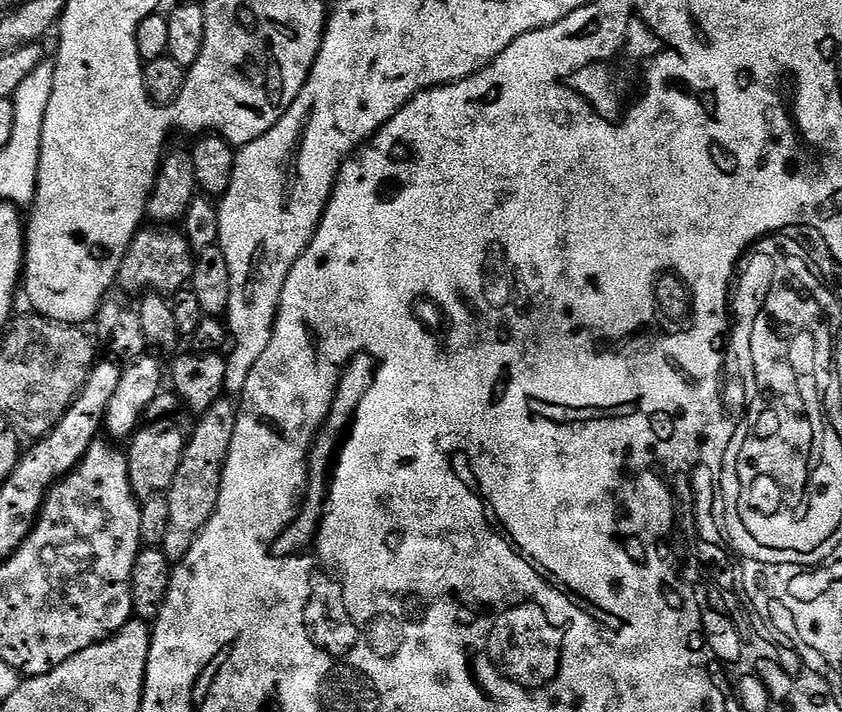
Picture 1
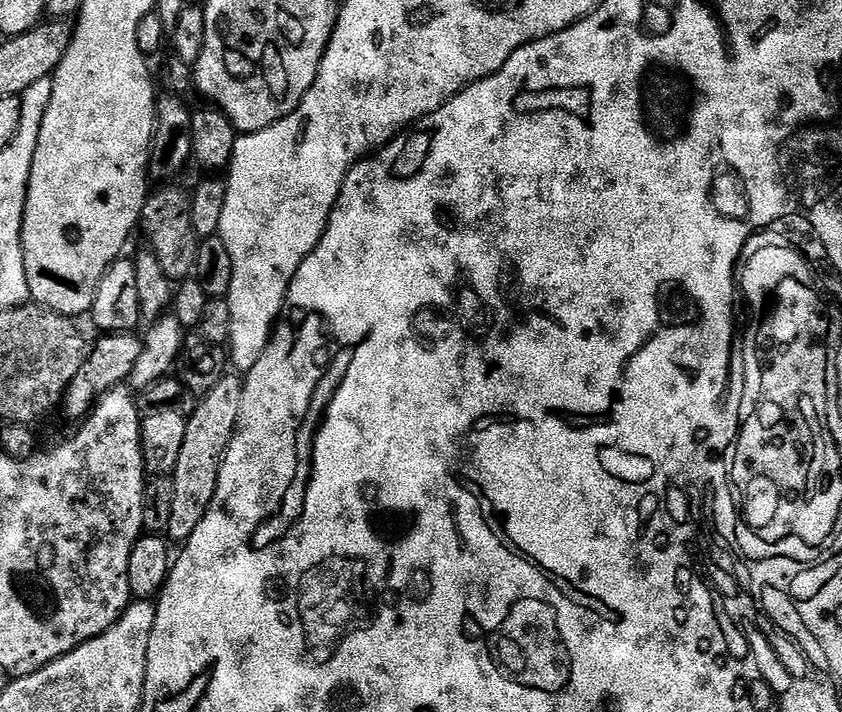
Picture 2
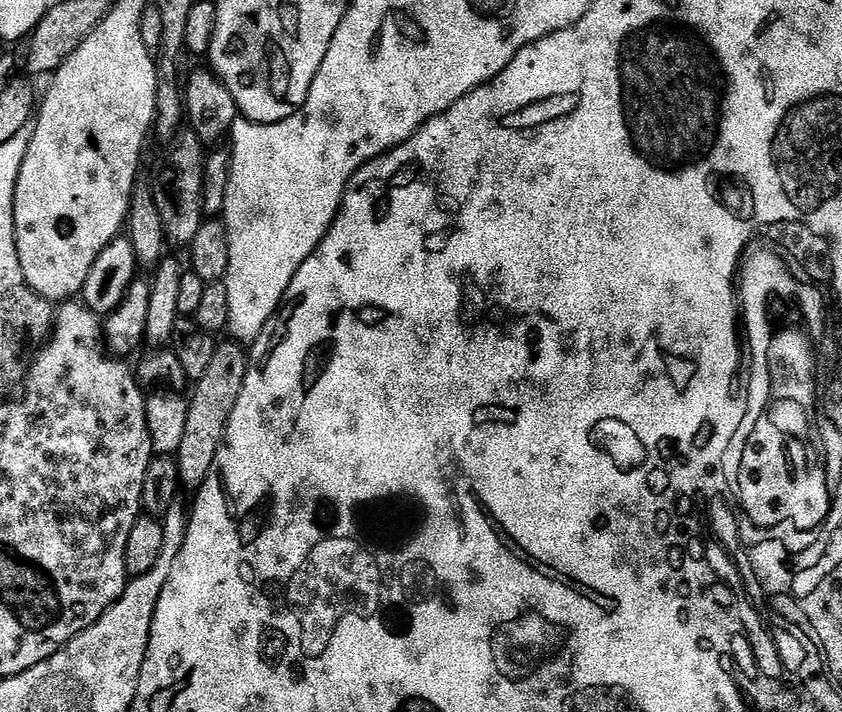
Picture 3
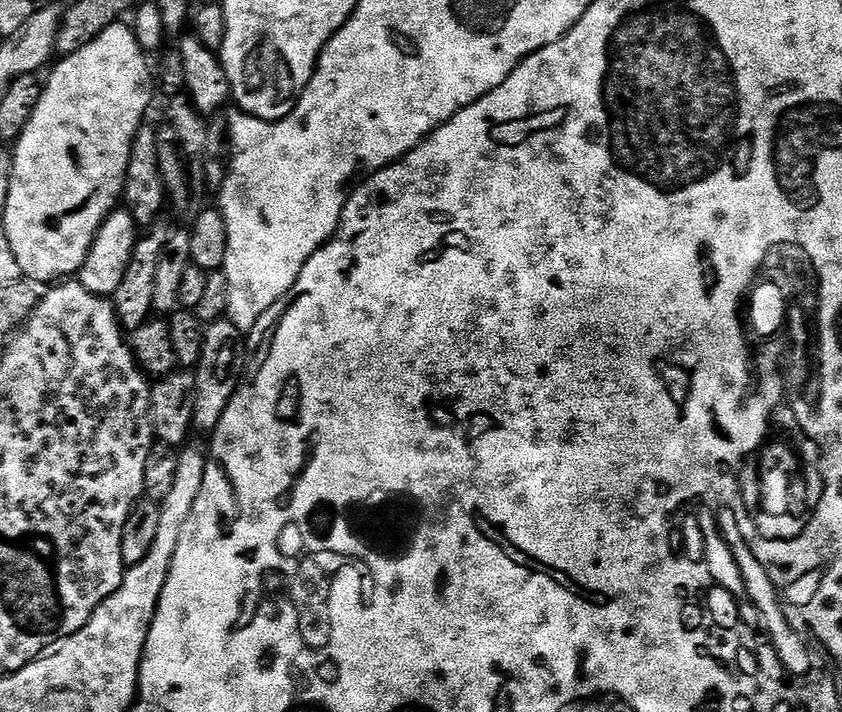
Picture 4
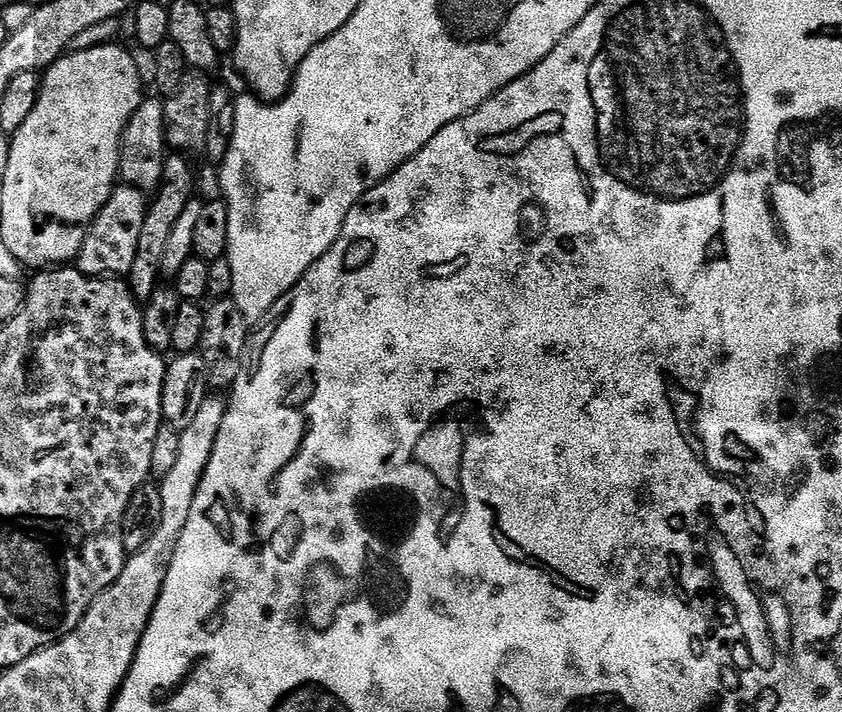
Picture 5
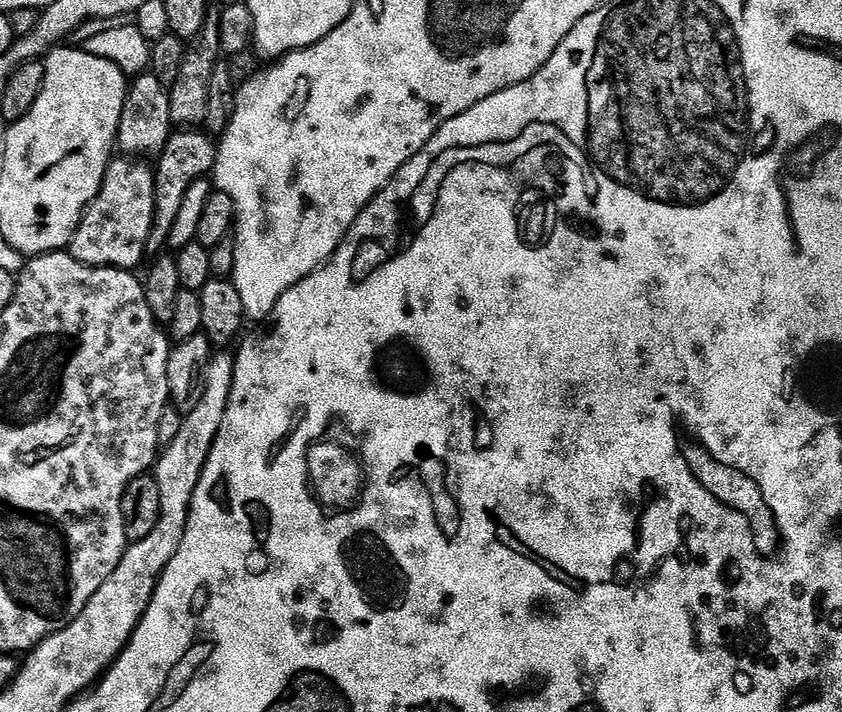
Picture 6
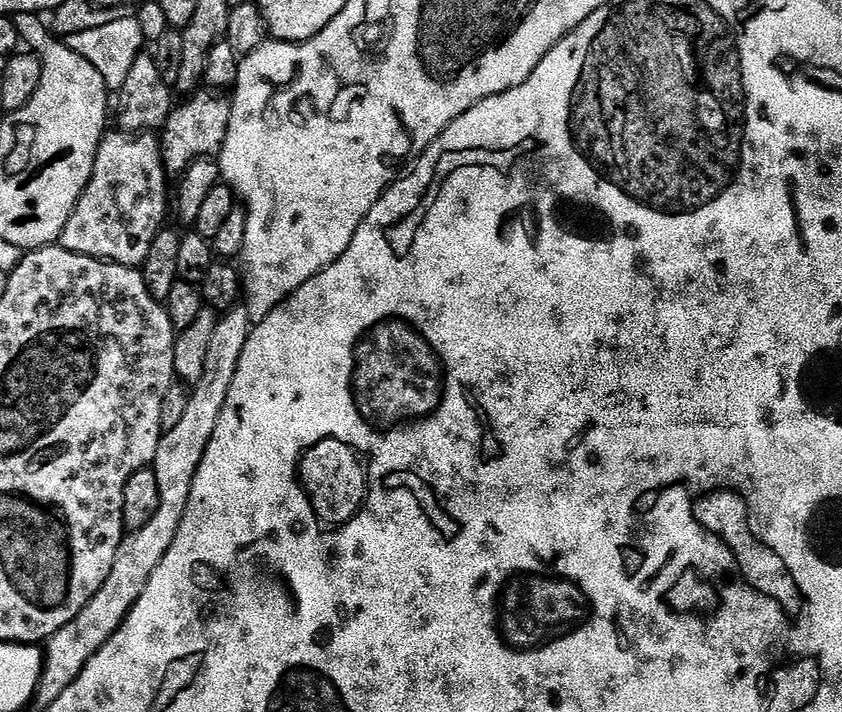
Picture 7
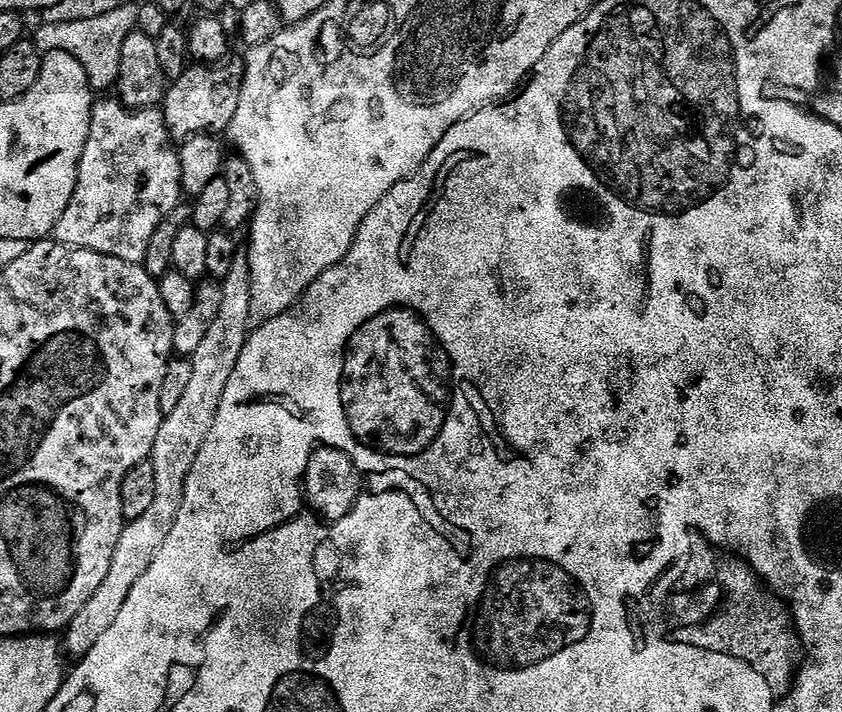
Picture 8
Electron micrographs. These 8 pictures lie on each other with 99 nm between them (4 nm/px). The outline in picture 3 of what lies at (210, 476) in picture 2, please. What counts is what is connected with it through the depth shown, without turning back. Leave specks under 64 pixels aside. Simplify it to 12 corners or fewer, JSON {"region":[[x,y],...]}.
{"region":[[217,343],[195,381],[186,435],[174,457],[198,490],[224,442],[250,363],[239,343]]}

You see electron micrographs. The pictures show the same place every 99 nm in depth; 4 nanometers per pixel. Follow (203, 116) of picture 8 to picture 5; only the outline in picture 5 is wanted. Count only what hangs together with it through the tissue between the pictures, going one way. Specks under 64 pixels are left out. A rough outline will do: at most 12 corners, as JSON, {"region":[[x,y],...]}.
{"region":[[172,154],[151,193],[126,277],[137,302],[161,283],[170,230],[193,199],[196,172]]}

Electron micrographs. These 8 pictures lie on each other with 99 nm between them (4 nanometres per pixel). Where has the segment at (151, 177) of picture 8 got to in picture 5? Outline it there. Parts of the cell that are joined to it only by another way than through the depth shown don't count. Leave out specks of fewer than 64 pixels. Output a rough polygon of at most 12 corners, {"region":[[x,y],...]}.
{"region":[[113,188],[74,264],[127,277],[149,197]]}

